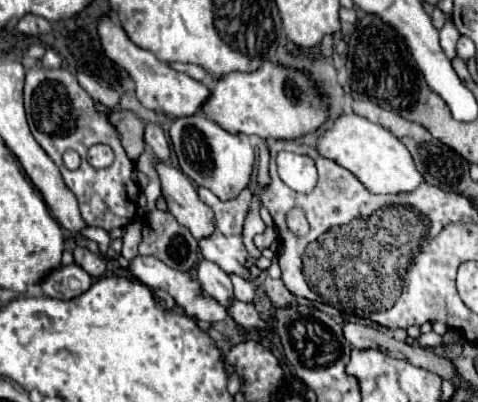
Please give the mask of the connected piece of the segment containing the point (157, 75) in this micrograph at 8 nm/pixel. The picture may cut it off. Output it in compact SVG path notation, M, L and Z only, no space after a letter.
M103 18L97 26L99 30L99 36L101 36L101 44L103 44L103 50L105 54L115 62L119 64L121 68L125 68L129 72L129 76L133 78L135 82L135 92L137 92L137 98L139 102L149 108L149 110L163 110L167 116L171 118L181 118L181 116L195 116L201 112L203 104L207 102L207 98L211 96L211 90L203 84L203 82L197 82L181 72L175 72L171 66L159 62L149 50L143 50L143 48L137 48L127 36L125 32L113 24L111 18Z

